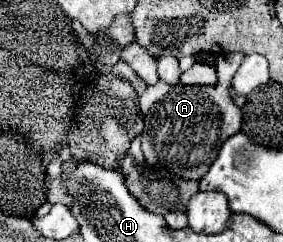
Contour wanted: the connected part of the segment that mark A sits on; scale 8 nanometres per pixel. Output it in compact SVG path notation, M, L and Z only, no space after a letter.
M219 54L216 59L217 84L215 86L173 86L163 98L159 98L145 116L145 128L141 134L143 154L147 164L165 166L177 176L199 180L219 154L221 144L241 130L241 110L235 106L229 86L237 72L243 54Z

